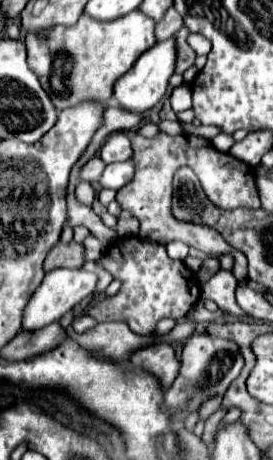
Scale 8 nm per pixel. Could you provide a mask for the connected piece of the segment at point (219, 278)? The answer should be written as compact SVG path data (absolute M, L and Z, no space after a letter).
M219 271L211 277L211 285L203 289L203 299L211 299L219 305L221 311L233 317L249 317L235 301L235 290L238 281L231 271Z

